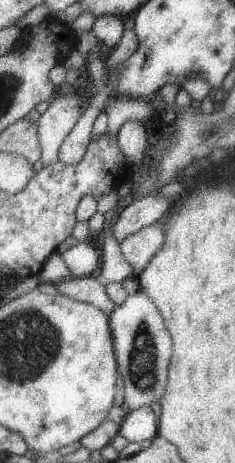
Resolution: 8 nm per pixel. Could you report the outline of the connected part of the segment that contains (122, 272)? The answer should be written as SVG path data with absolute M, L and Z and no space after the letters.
M109 232L105 233L102 249L102 267L98 277L103 283L124 282L133 284L134 268L122 251L122 244Z

